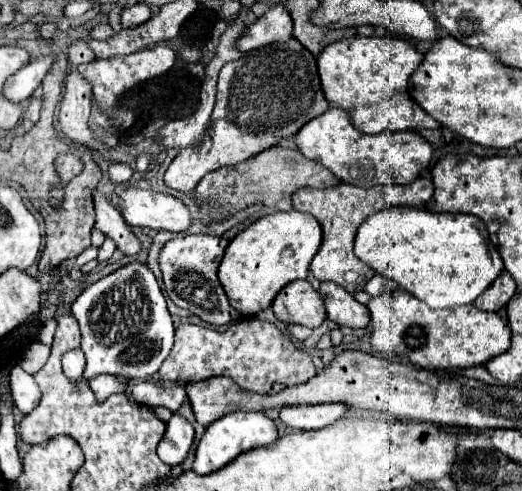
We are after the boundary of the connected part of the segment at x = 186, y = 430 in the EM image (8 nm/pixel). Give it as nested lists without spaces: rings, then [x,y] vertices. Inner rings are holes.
[[[172,413],[166,423],[166,433],[158,443],[158,457],[168,465],[180,465],[194,441],[194,427],[180,415]]]

